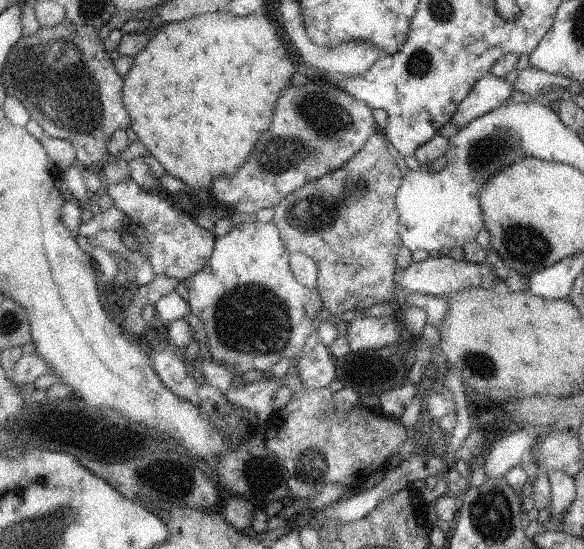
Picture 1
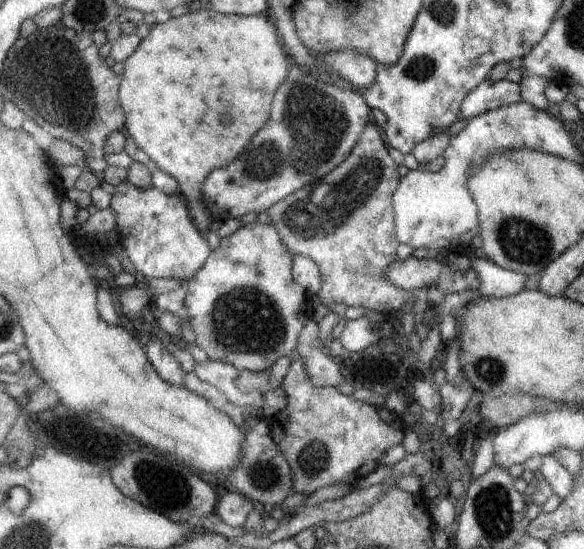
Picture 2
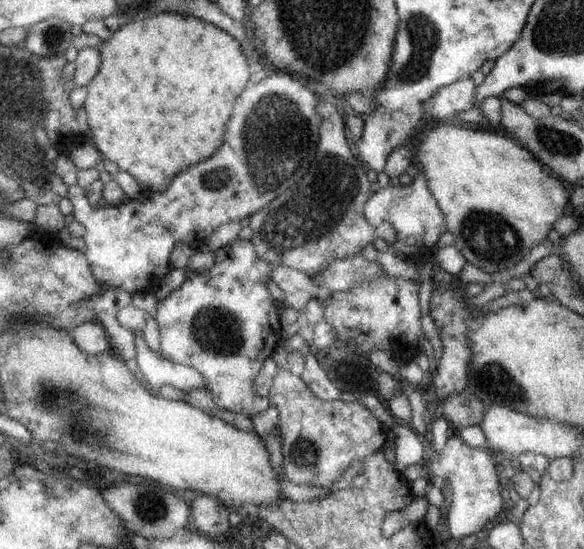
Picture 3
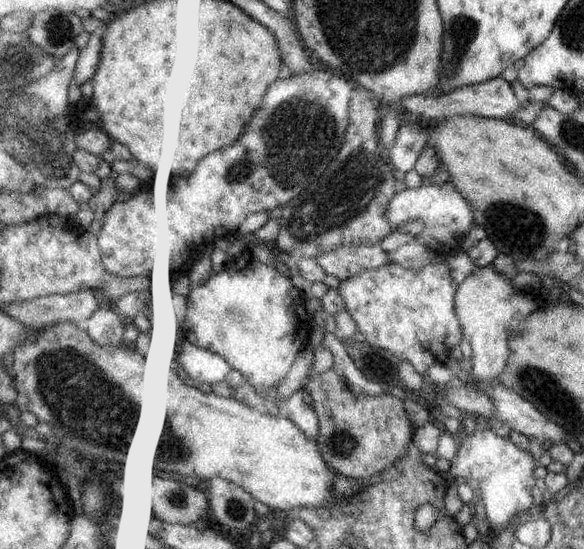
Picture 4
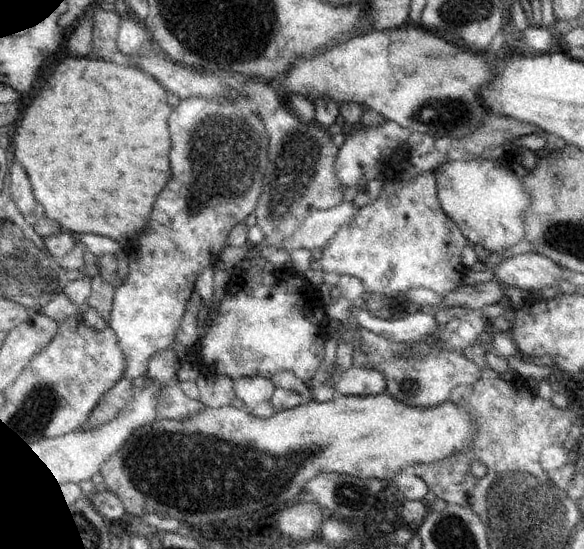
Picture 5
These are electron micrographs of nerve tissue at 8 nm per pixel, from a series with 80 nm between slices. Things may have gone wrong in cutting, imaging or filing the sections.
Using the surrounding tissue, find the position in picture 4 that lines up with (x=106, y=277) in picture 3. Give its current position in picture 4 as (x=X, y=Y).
(x=122, y=264)

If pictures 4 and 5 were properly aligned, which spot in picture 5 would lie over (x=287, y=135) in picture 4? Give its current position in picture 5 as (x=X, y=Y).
(x=216, y=147)

